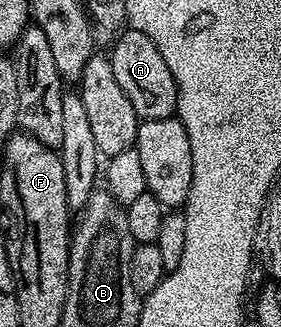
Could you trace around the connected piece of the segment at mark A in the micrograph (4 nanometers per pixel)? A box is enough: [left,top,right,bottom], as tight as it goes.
[108,28,178,119]

